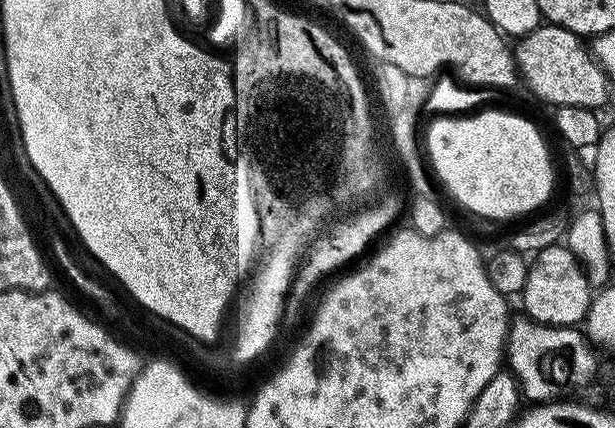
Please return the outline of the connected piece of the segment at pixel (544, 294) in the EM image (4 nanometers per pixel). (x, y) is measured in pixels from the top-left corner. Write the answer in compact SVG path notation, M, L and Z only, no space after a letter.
M554 244L535 254L523 291L524 298L524 313L534 322L542 322L545 326L571 327L584 323L589 312L591 287L585 271L577 262L577 257L569 251L568 245Z

